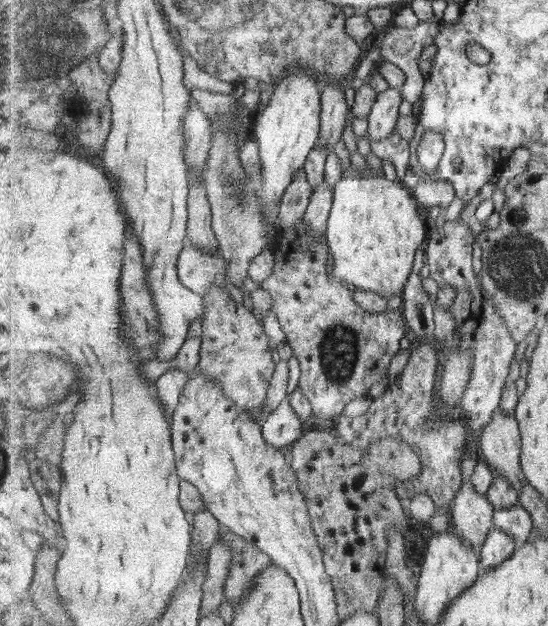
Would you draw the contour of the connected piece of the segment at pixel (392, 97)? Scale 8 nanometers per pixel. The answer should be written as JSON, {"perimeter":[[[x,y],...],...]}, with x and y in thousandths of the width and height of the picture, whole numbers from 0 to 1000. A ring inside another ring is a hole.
{"perimeter":[[[710,141],[690,149],[688,161],[672,185],[673,228],[703,224],[714,217],[728,188],[728,169],[735,158],[734,144]]]}

